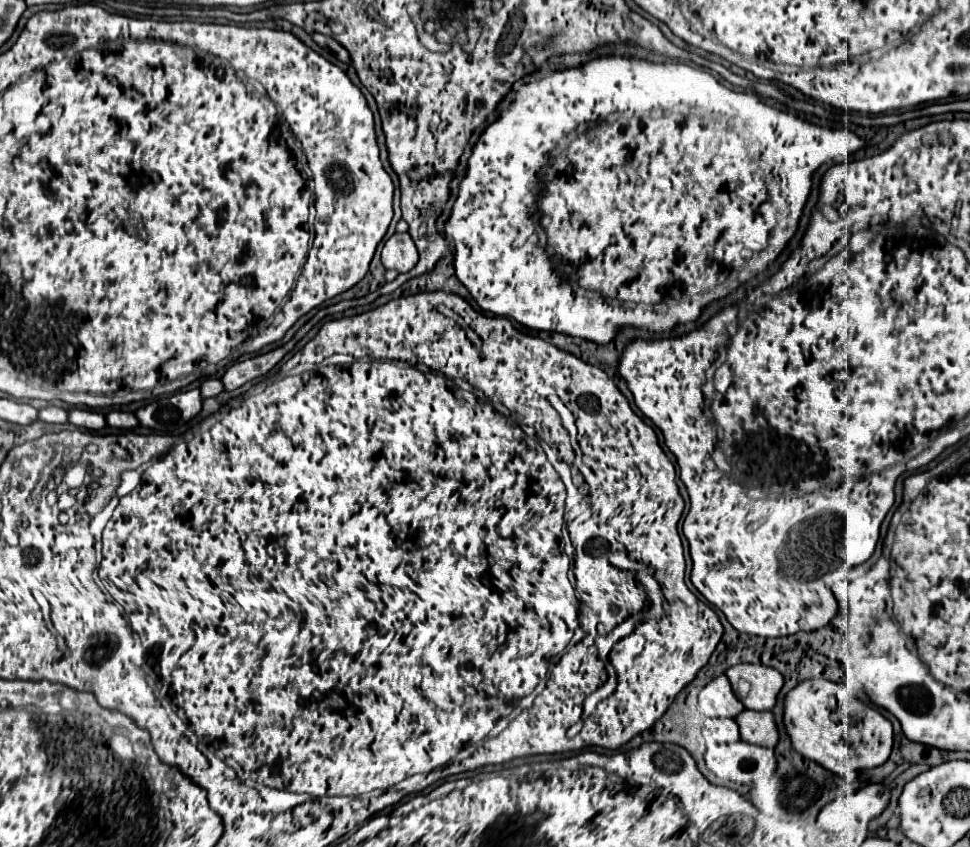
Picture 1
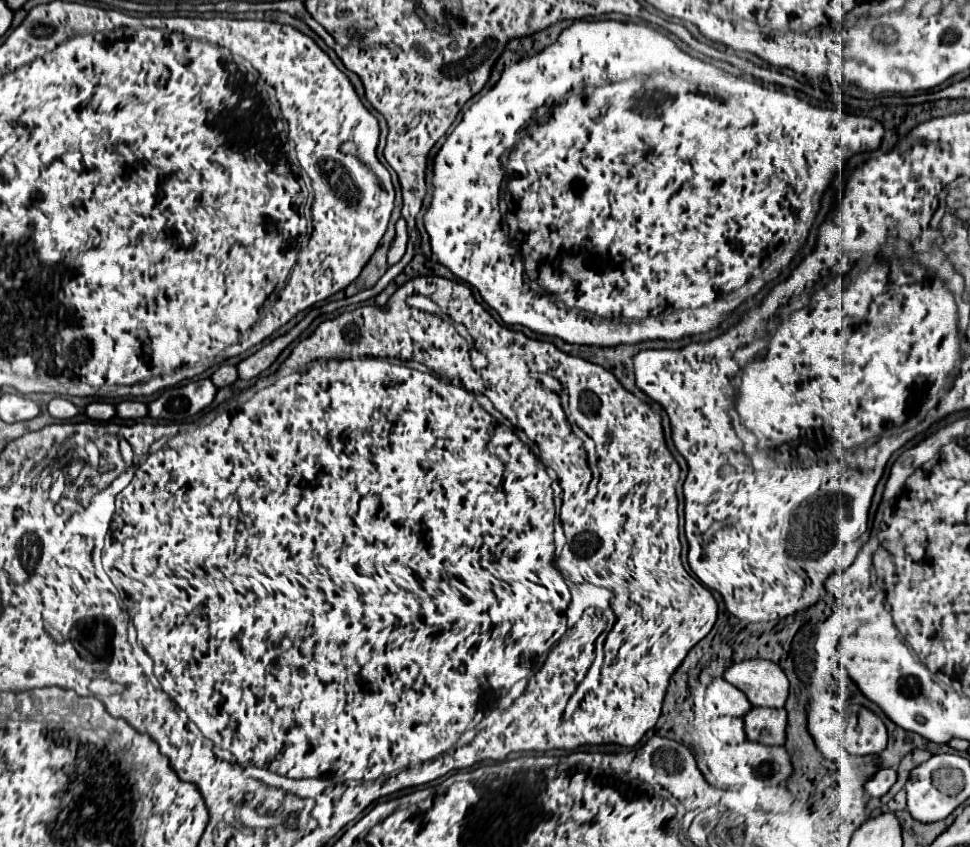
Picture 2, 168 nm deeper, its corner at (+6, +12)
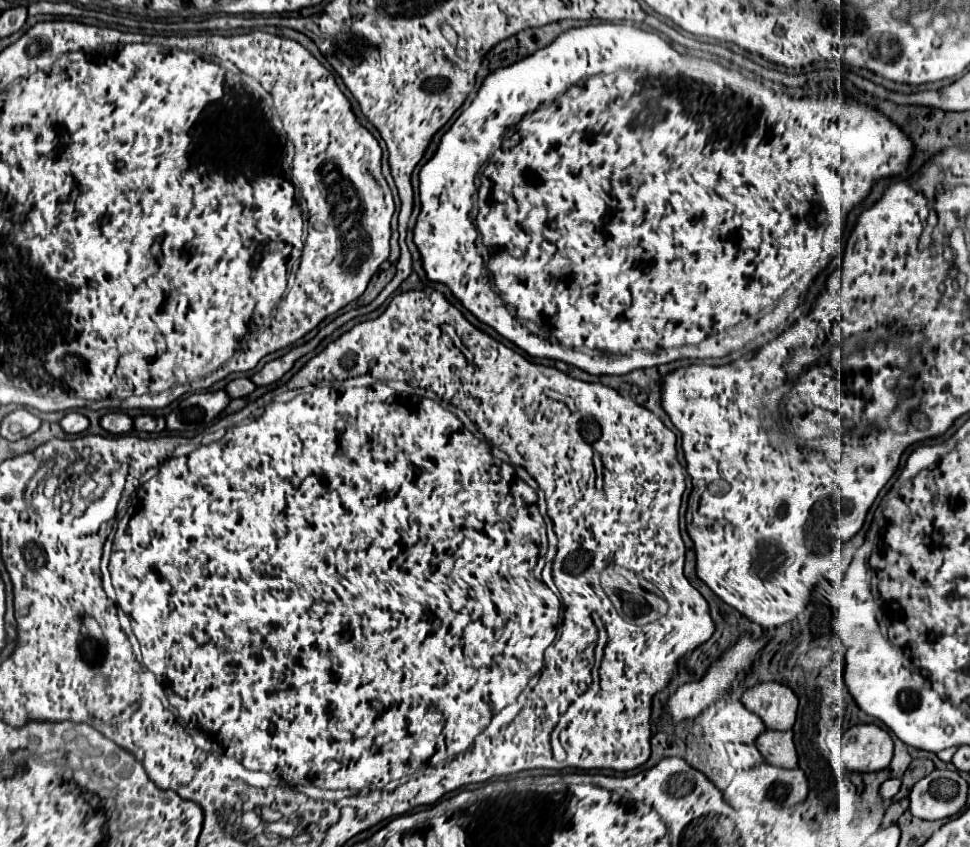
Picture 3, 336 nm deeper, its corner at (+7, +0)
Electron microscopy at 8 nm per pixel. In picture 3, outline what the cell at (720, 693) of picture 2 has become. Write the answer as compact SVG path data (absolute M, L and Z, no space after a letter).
M739 701L727 703L711 721L713 733L727 743L753 745L761 733L767 731L759 715L747 711Z

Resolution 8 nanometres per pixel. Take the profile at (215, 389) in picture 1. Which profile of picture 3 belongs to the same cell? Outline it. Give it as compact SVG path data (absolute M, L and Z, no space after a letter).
M239 377L239 379L233 379L229 385L227 385L227 393L231 393L231 397L247 397L251 395L253 391L257 389L257 385L247 379L247 377Z

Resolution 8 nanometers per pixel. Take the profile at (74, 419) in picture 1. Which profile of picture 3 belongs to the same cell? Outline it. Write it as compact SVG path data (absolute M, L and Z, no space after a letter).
M107 413L101 417L101 427L113 435L123 435L133 431L133 419L125 413Z

